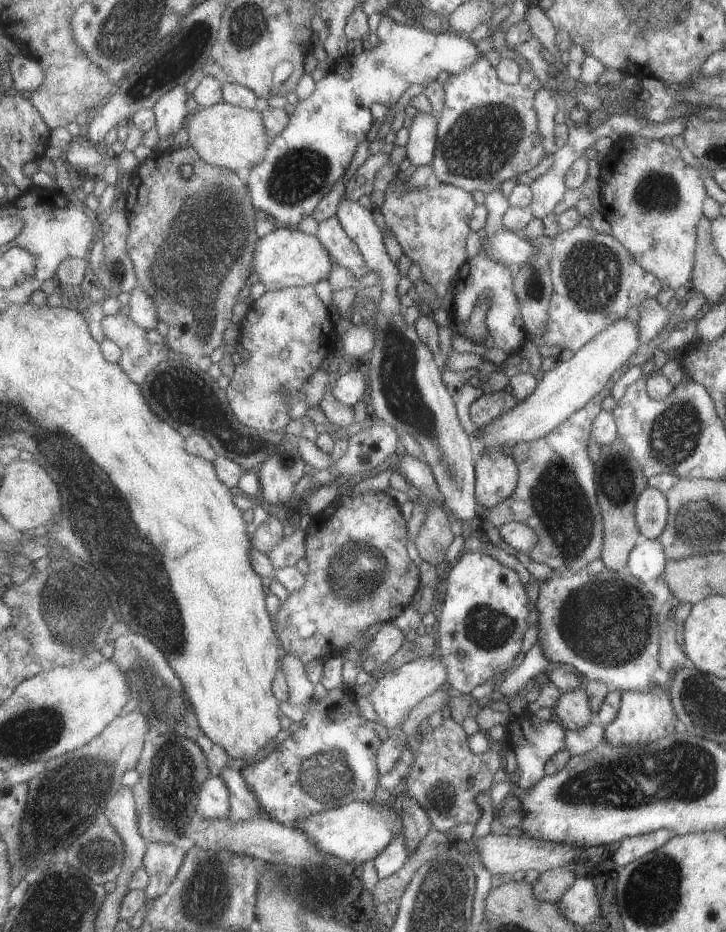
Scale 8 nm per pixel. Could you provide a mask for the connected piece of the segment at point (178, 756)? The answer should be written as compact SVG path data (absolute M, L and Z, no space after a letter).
M161 734L153 740L147 740L145 750L143 750L143 758L141 758L137 770L139 770L141 778L133 790L135 790L135 800L137 800L137 808L139 808L141 834L151 842L165 842L165 844L175 842L175 844L179 844L183 828L197 814L195 806L199 802L199 790L213 774L211 766L209 766L207 752L199 746L199 742L195 742L193 738L187 738L183 734Z

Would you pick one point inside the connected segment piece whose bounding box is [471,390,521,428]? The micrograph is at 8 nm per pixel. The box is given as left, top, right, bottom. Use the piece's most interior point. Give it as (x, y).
(489, 407)

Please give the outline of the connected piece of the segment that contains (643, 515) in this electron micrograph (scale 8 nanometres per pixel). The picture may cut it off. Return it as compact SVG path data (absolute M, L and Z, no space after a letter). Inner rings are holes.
M649 488L637 500L637 522L643 540L657 540L669 524L671 506L665 492Z

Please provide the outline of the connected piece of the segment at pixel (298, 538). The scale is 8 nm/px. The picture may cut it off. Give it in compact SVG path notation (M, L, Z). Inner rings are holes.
M301 528L295 534L287 532L283 542L279 542L269 552L269 558L277 570L295 566L305 556L307 556L307 532Z

